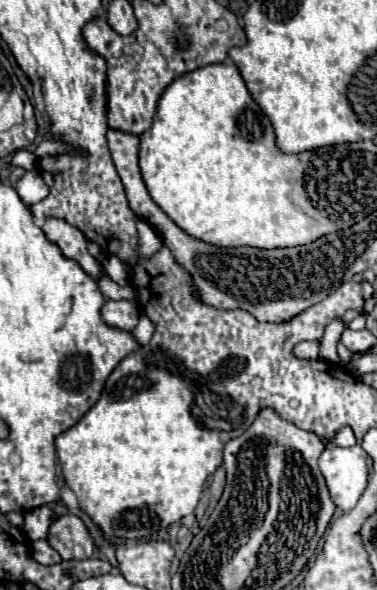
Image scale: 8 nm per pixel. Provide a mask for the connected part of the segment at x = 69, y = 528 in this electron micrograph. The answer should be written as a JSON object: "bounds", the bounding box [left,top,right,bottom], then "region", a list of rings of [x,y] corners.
{"bounds":[48,514,96,560],"region":[[[64,514],[50,526],[48,542],[64,560],[90,558],[96,550],[88,526],[74,514]]]}

